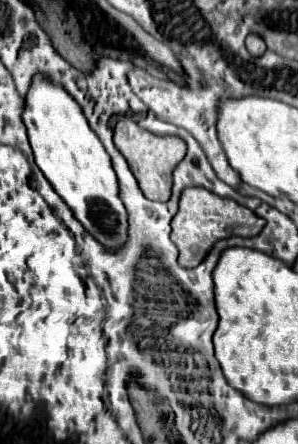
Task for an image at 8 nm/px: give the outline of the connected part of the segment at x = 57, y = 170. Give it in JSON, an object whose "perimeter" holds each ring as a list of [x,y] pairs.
{"perimeter":[[[37,76],[25,98],[23,122],[27,126],[35,164],[53,190],[103,248],[111,252],[119,250],[127,242],[127,210],[119,198],[119,182],[111,158],[97,134],[89,128],[81,106],[59,84]]]}

